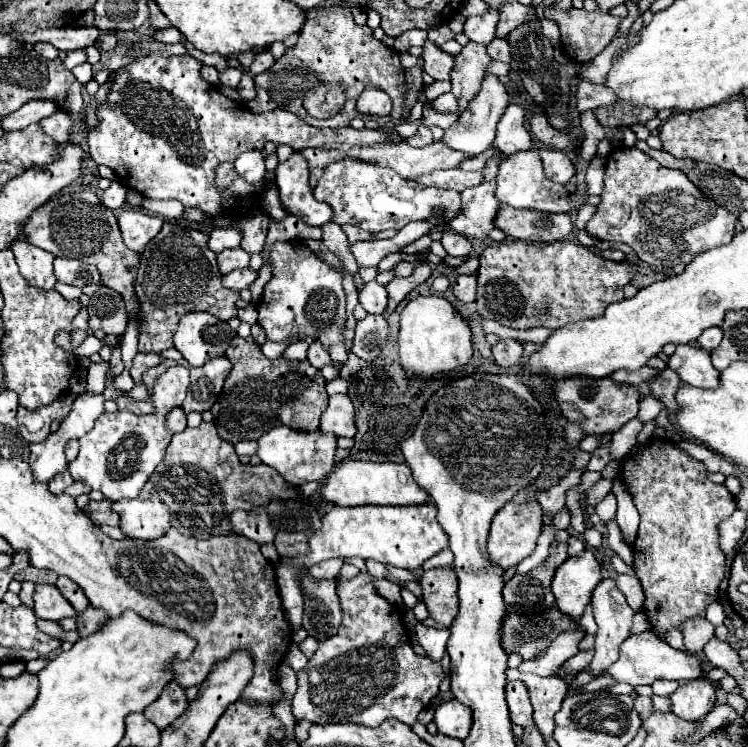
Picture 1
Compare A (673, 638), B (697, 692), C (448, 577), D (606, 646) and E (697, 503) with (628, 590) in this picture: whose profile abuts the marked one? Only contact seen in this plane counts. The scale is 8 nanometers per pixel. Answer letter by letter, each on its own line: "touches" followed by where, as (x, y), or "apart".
A: apart
B: apart
C: apart
D: touches (623, 595)
E: touches (642, 590)

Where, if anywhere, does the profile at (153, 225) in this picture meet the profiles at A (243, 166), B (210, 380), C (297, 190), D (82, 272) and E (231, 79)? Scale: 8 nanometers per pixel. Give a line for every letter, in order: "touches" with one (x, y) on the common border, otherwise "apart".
A: apart
B: apart
C: apart
D: apart
E: apart

